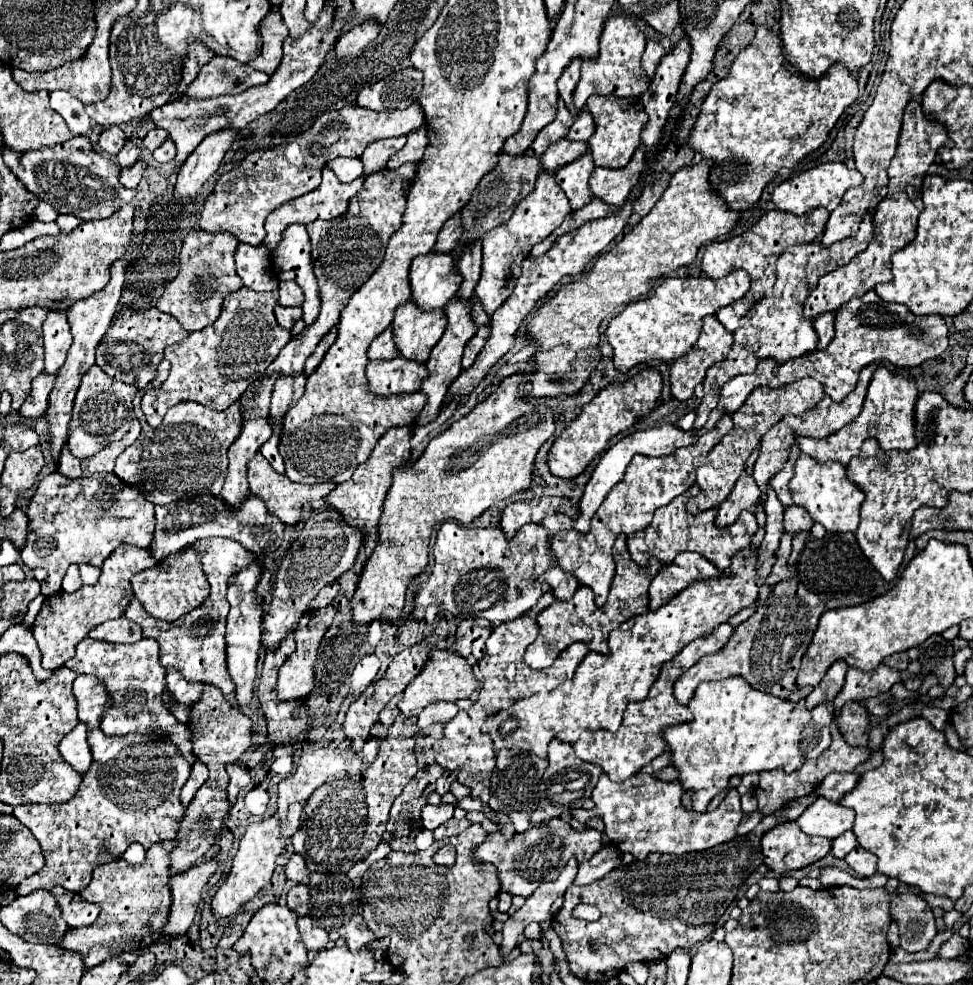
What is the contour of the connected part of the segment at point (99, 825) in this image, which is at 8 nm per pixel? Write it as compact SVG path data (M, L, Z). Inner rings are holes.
M78 675L74 681L74 697L78 699L78 717L80 721L88 723L90 735L90 751L92 751L92 765L84 773L82 785L76 795L68 803L48 803L48 805L20 805L14 807L14 815L26 823L26 827L34 833L44 849L46 863L44 867L34 873L30 879L24 879L14 893L28 895L36 889L52 889L56 885L66 887L68 891L82 891L90 883L90 873L96 865L112 863L122 857L130 843L140 843L144 849L150 849L154 843L174 839L178 831L178 821L182 819L182 803L178 799L182 785L190 775L190 763L186 763L180 751L174 745L154 741L144 735L122 735L122 737L106 737L100 731L100 717L104 707L110 703L104 685L94 679L92 675Z

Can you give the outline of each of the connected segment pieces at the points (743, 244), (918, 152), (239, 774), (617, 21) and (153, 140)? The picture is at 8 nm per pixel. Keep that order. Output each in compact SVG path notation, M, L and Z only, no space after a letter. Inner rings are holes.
M816 207L814 211L808 211L806 215L790 215L786 211L778 211L772 209L768 211L764 217L760 217L760 221L744 231L738 237L726 239L726 241L714 241L710 245L706 245L704 257L702 257L702 271L706 273L706 277L710 279L720 279L726 277L730 271L734 269L744 269L750 275L751 286L748 293L736 303L730 303L726 307L722 307L722 311L716 313L718 321L728 329L734 331L738 327L740 317L749 310L749 308L756 303L756 301L773 296L773 288L776 283L776 259L780 257L780 253L784 251L784 247L788 245L796 245L796 243L808 243L814 241L826 227L828 221L828 211L822 207Z
M912 99L906 105L904 119L902 119L902 131L898 139L898 149L896 155L888 167L888 195L878 203L876 213L874 213L874 239L870 241L870 247L862 251L862 255L856 255L854 261L850 261L846 267L836 267L834 271L822 275L808 295L804 303L804 313L806 317L818 317L824 311L836 311L844 303L848 303L852 297L860 297L866 291L874 289L874 285L890 281L890 257L904 249L914 237L916 237L916 223L918 215L922 213L922 179L930 167L930 163L936 159L936 153L942 145L946 145L948 133L946 125L940 121L930 119L922 111L920 99Z
M230 763L230 765L226 767L226 771L228 771L228 777L230 777L228 801L234 803L236 797L238 797L238 791L250 783L250 775L240 767L240 763Z
M610 17L604 25L600 37L600 53L596 59L582 61L582 75L574 89L574 107L584 109L590 95L616 95L616 97L638 97L642 95L650 81L640 69L640 57L646 45L646 35L628 17Z
M156 127L156 129L148 131L148 135L142 139L142 143L144 143L144 147L146 147L148 151L154 151L156 147L160 147L160 145L164 143L164 139L166 139L166 137L168 137L168 133L166 133L164 129Z

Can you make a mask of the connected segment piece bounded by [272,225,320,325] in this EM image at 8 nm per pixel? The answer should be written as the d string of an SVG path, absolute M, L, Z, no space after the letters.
M304 225L286 227L278 249L272 251L272 271L280 281L296 281L304 291L304 321L310 325L318 315L318 285L310 259L310 237Z

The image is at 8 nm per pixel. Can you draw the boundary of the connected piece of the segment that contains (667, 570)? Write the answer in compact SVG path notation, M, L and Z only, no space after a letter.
M684 551L668 565L662 565L658 575L650 583L650 609L658 609L678 591L688 587L692 581L716 577L720 571L702 555Z

